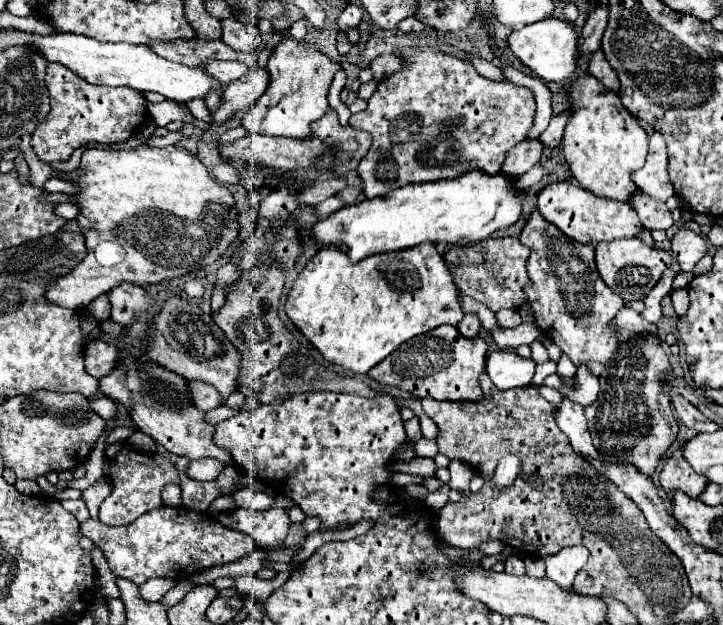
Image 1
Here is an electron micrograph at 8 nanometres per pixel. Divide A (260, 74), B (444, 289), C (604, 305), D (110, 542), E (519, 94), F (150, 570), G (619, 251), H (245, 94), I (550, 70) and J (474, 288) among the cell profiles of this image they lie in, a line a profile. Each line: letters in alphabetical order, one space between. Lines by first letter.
A H
B
C
D F
E
G
I
J

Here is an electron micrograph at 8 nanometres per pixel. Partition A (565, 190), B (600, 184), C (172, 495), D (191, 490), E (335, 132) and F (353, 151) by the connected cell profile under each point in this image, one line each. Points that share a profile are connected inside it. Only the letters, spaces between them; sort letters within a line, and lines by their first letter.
A
B
C
D
E F

